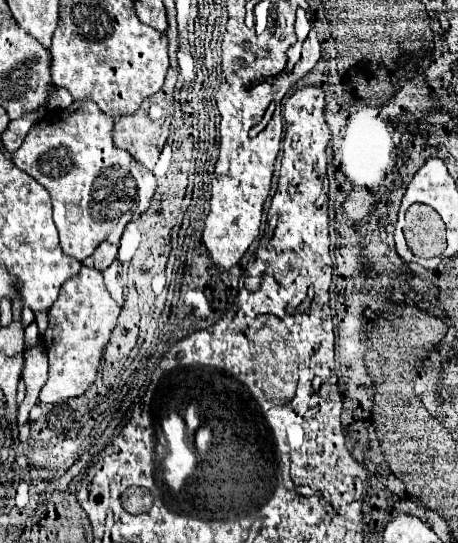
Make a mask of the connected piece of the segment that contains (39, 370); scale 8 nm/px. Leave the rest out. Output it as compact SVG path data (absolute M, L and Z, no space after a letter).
M34 346L24 352L24 372L22 382L26 388L26 396L18 406L18 424L22 426L28 420L32 406L38 402L38 394L48 380L48 358L42 346Z

